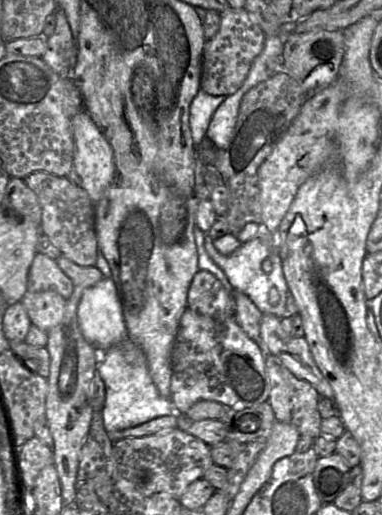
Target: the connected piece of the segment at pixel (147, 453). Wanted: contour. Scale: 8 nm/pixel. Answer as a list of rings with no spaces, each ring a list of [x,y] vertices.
[[[179,428],[164,429],[160,433],[144,437],[127,437],[115,441],[113,454],[120,475],[132,482],[145,496],[156,493],[167,493],[180,498],[188,486],[196,480],[203,479],[205,472],[214,464],[211,457],[211,447],[198,437]]]

